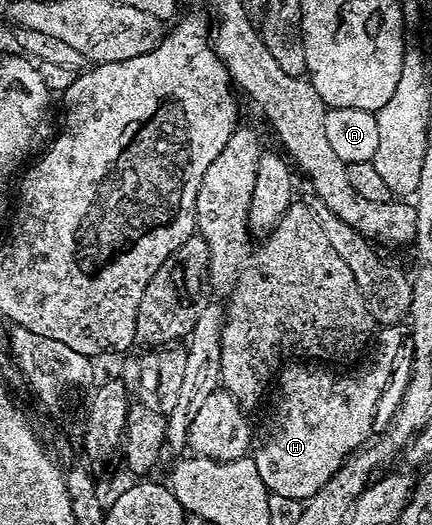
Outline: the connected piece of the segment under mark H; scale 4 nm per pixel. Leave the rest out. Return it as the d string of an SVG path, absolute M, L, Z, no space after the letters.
M401 330L384 333L385 344L378 346L373 361L362 372L332 372L329 368L316 368L313 362L290 362L281 369L275 384L277 409L273 412L273 425L265 441L256 445L251 456L255 470L259 470L259 478L263 478L270 492L302 502L309 500L320 488L327 486L329 479L354 452L366 447L374 439L373 422L381 396L388 388L400 389L406 383L406 372L413 358L412 339L406 333L404 336L397 331Z

